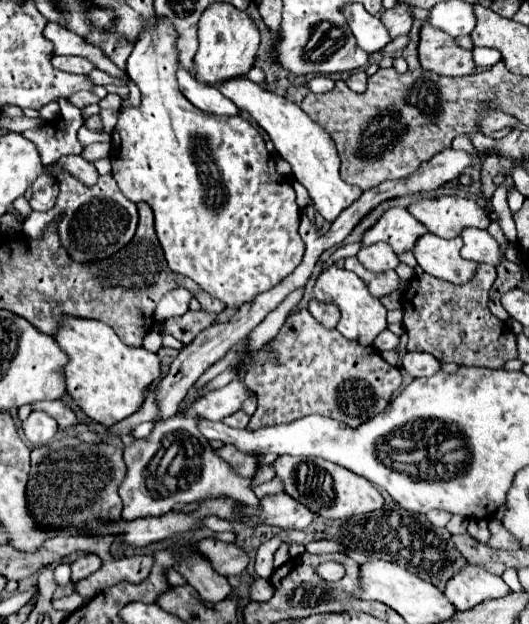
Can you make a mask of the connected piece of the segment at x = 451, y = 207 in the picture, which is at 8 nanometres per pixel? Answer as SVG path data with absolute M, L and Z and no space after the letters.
M436 197L436 199L422 199L408 207L408 211L418 217L426 229L442 239L460 237L462 229L476 227L488 229L492 223L486 209L476 205L470 199L462 197Z

